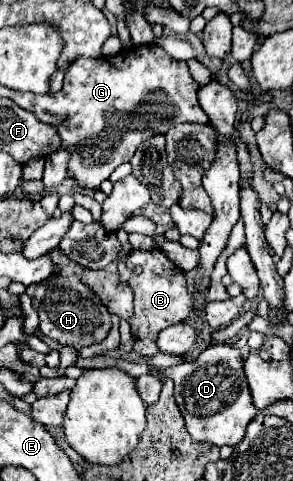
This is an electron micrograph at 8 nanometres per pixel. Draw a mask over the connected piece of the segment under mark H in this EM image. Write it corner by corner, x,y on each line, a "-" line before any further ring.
50,251
48,257
56,263
56,267
60,269
60,275
52,277
40,285
26,287
26,293
32,297
32,307
36,309
38,317
40,317
42,333
48,335
50,339
54,339
62,345
74,347
74,349
102,343
112,327
112,321
110,321
110,313
100,303
100,299
96,299
96,295
92,295
80,283
78,275
84,269
76,267
76,263
72,263
70,259
64,259
64,255
60,255
60,251

